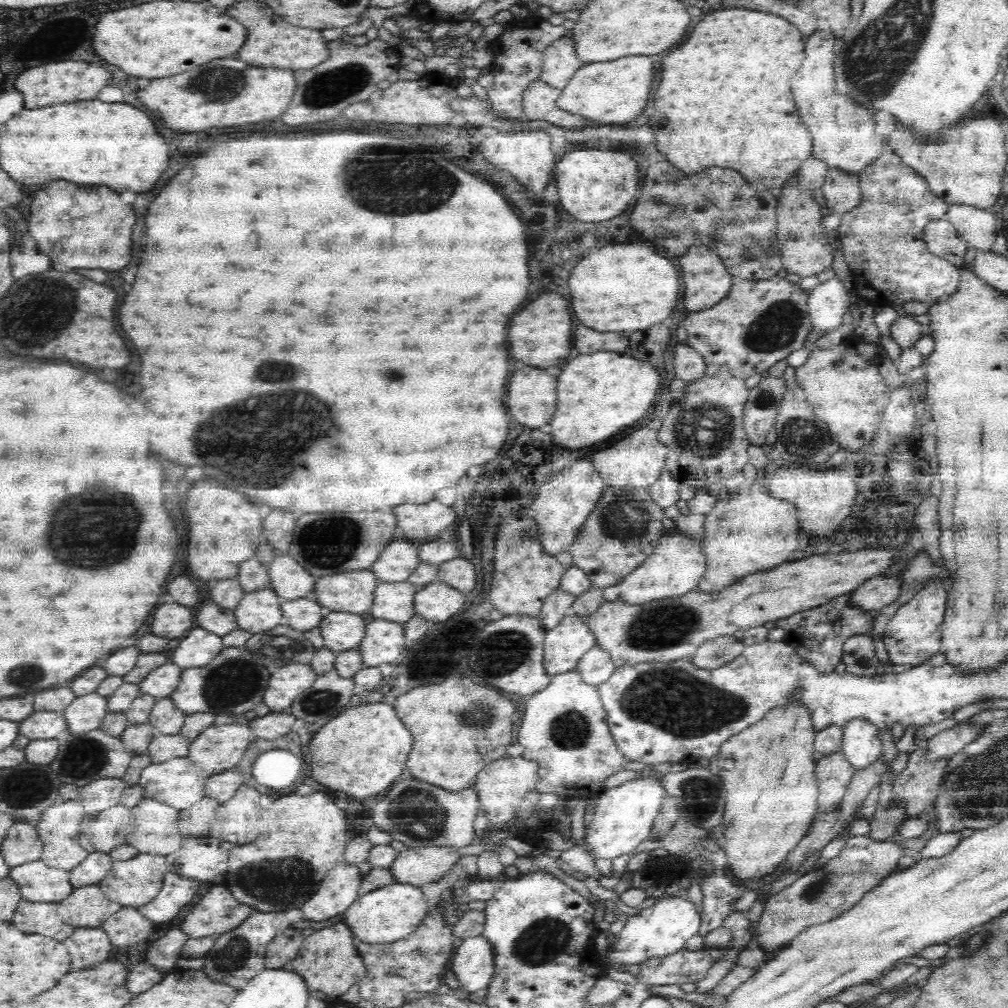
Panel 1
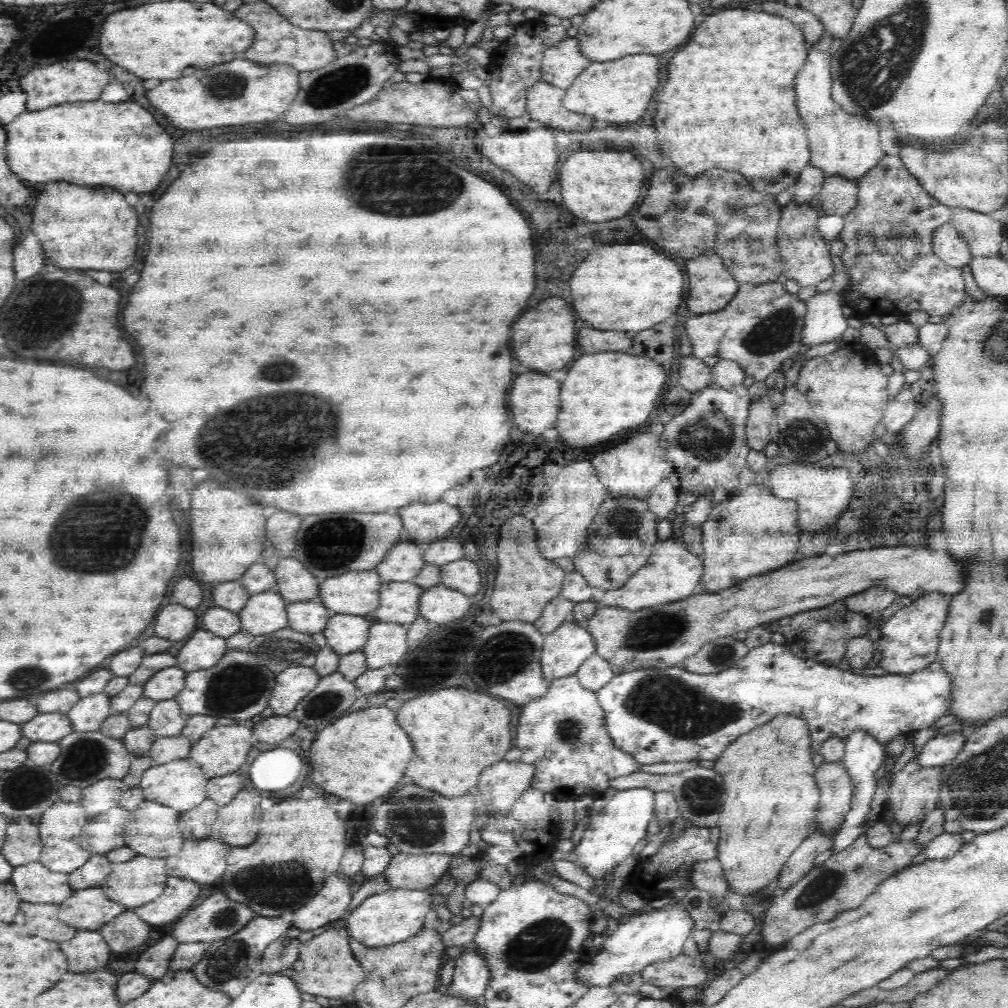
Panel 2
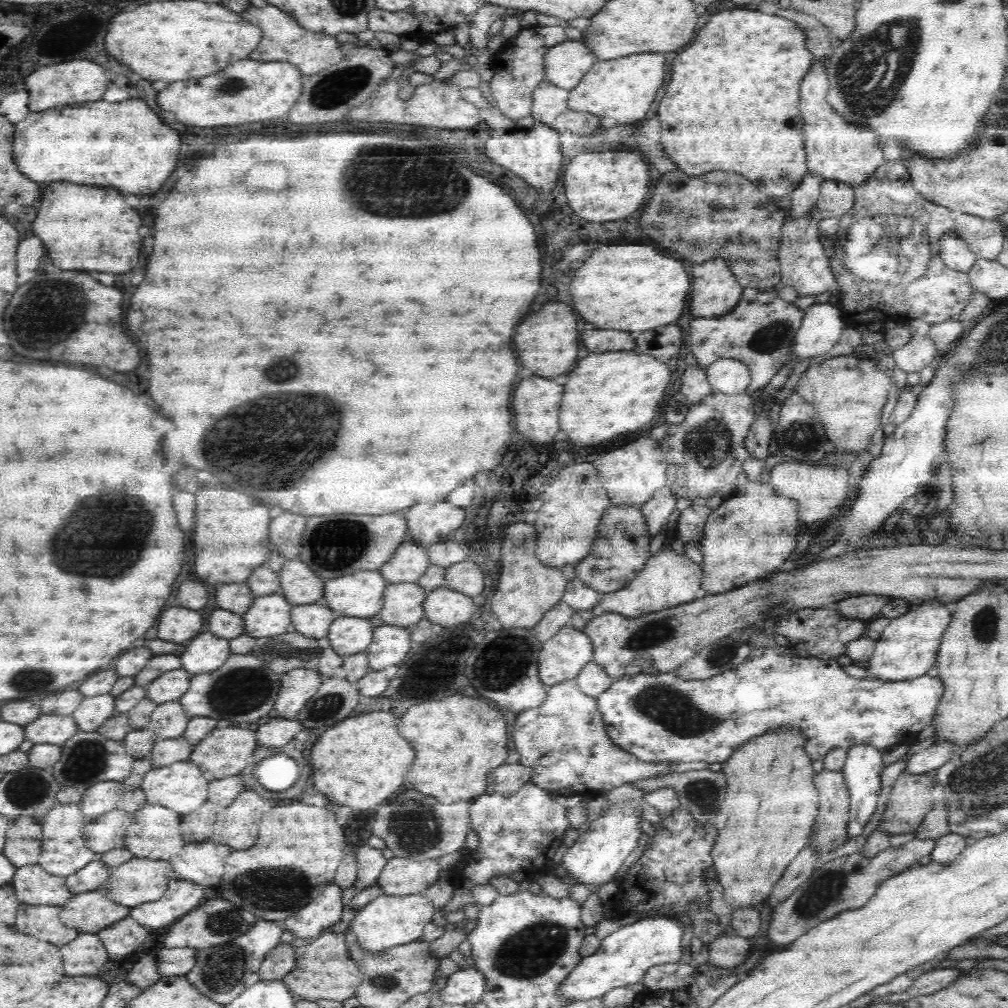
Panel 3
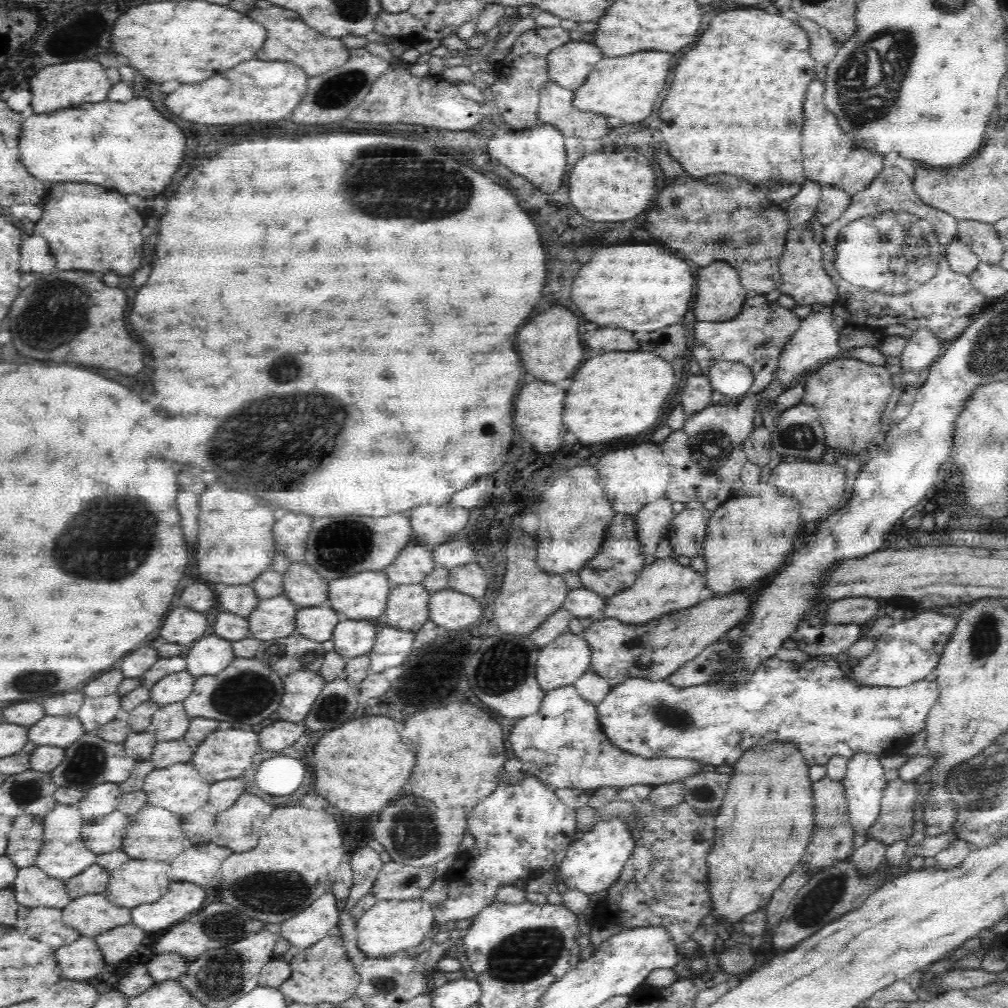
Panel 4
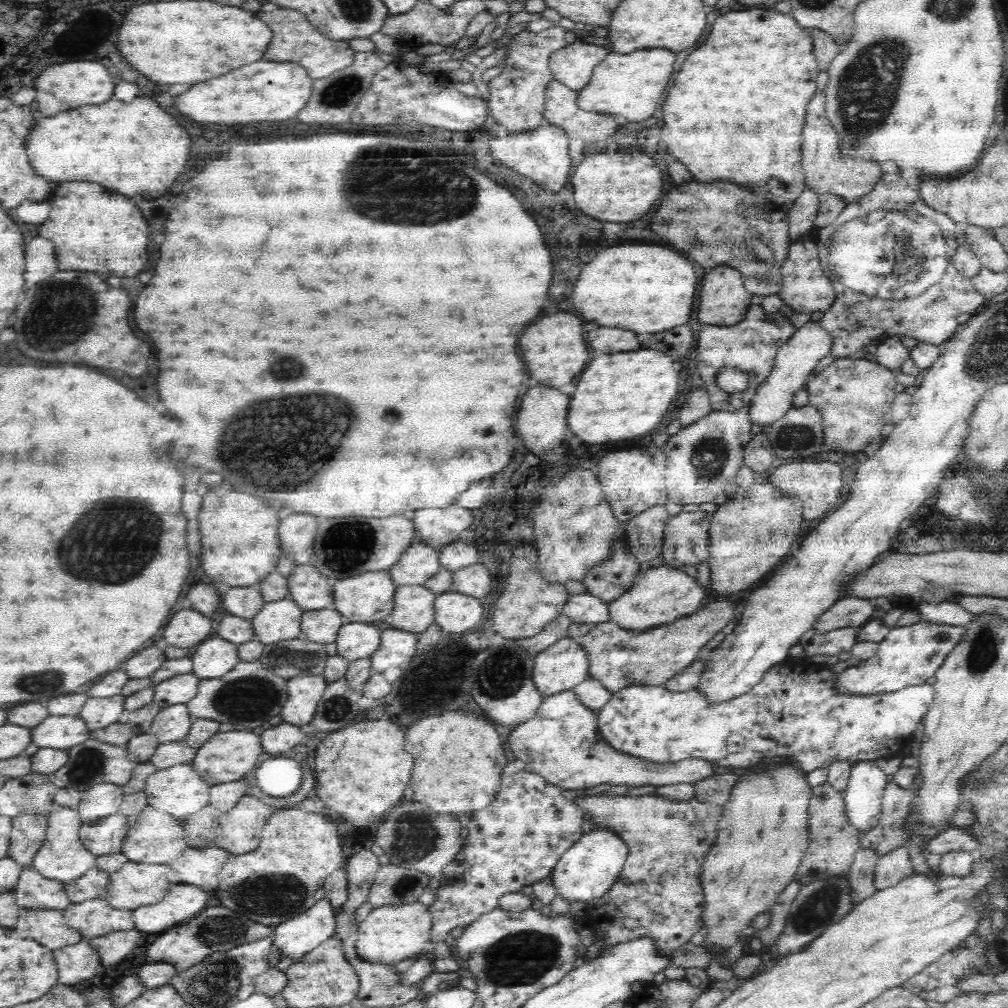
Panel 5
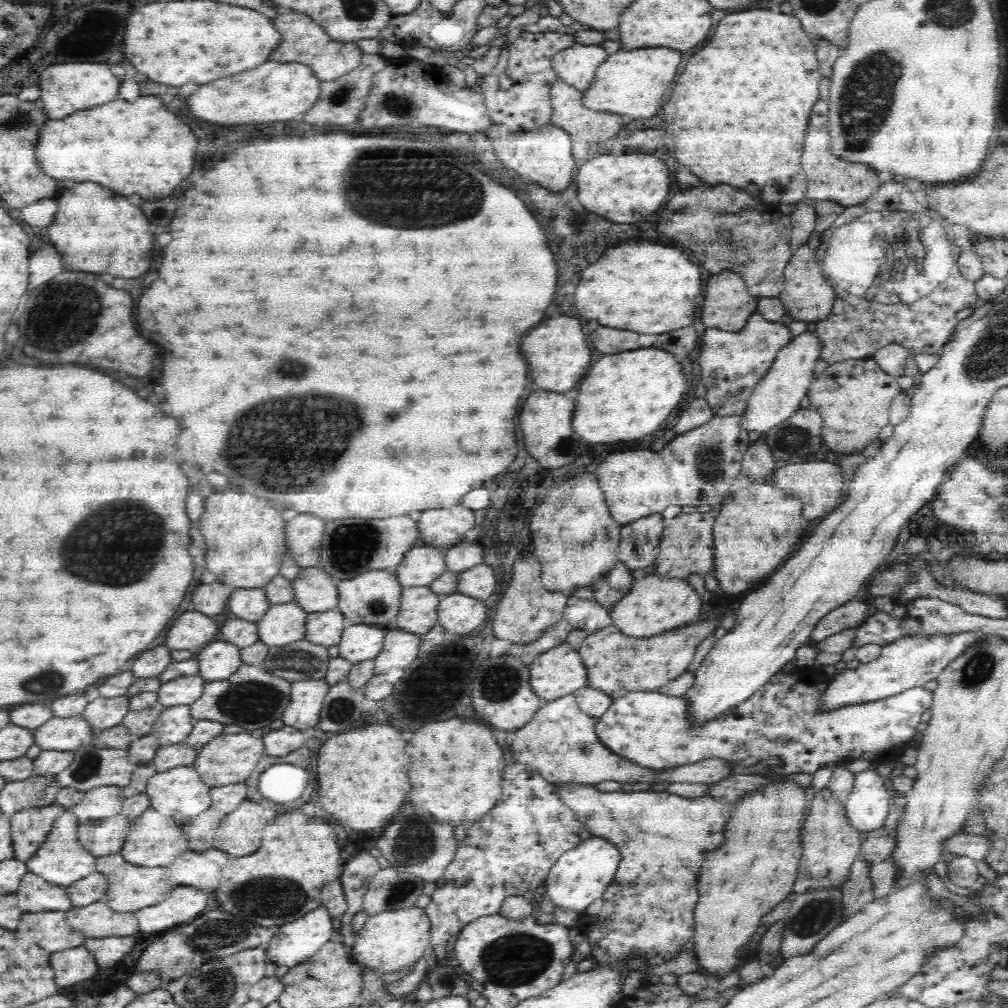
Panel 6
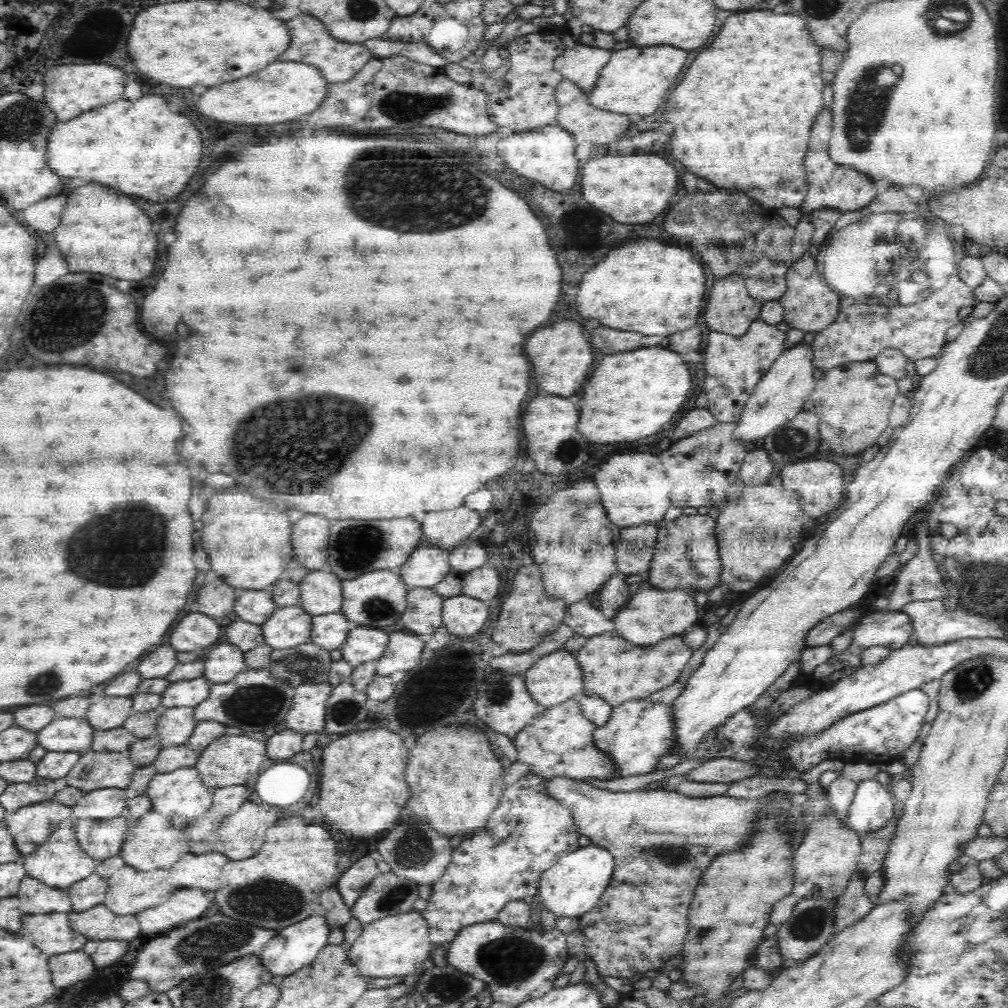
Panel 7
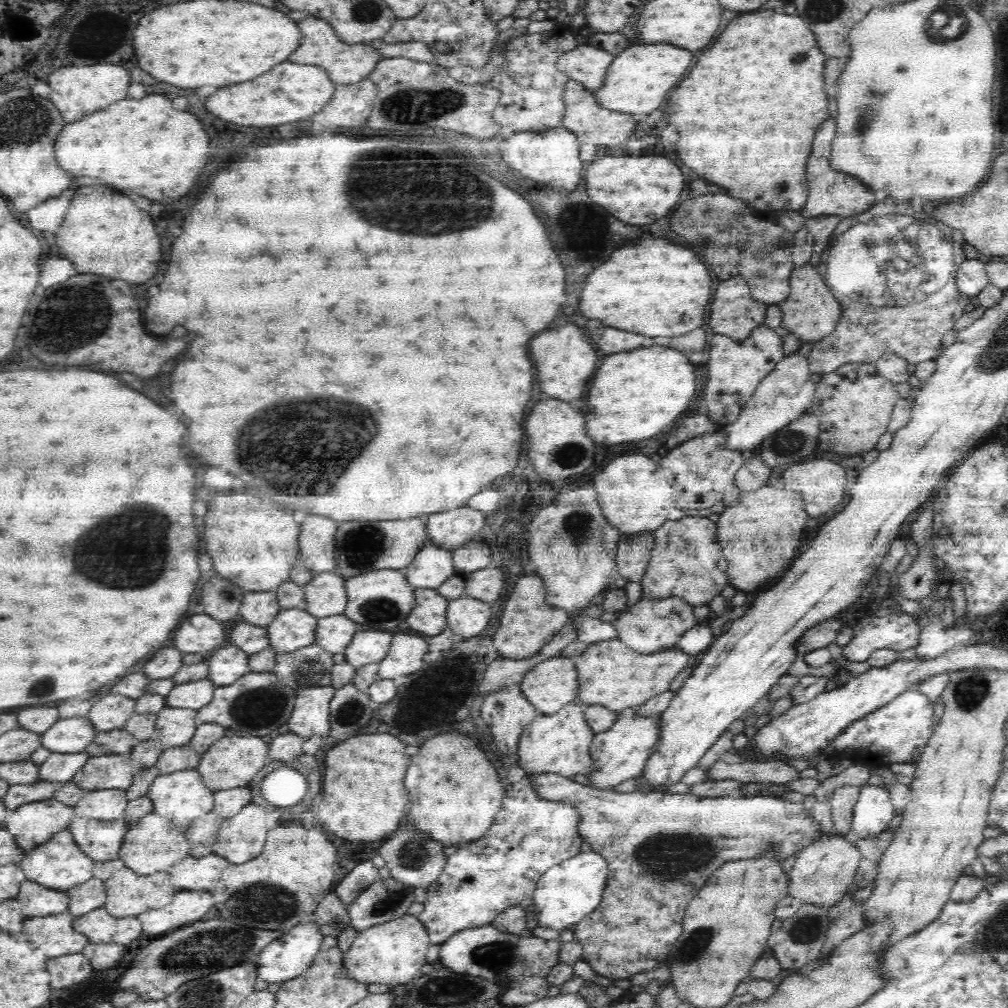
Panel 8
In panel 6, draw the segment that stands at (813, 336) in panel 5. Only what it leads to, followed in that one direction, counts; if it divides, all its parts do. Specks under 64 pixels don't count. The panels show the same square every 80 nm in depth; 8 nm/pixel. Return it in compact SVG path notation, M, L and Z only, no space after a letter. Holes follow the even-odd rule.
M808 329L793 336L786 346L780 348L767 376L754 388L752 396L748 399L744 412L744 429L764 434L801 408L800 401L807 395L808 388L814 380L815 364L822 358L823 348L824 341L818 333L810 332Z

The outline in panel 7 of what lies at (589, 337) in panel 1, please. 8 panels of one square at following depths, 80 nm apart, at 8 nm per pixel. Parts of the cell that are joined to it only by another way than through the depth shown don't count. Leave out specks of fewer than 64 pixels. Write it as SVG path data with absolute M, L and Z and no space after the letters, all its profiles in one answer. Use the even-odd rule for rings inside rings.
M596 328L592 332L592 346L598 348L602 354L612 352L628 352L632 348L642 346L642 334L640 332L624 332L614 328Z

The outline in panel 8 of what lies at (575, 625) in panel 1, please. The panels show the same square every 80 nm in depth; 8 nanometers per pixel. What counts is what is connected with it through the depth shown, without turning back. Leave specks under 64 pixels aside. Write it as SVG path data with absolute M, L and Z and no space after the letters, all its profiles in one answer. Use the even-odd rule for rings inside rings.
M556 654L541 661L535 668L528 671L520 683L528 700L535 704L540 713L554 713L568 702L575 702L579 696L579 672L576 669L577 660L571 656Z

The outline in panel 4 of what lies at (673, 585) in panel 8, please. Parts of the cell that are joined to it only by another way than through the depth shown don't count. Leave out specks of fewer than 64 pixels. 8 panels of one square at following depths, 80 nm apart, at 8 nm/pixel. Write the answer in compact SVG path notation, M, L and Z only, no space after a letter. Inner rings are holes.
M703 507L699 510L684 509L675 515L674 520L668 526L672 556L677 554L692 557L703 554L702 546L712 514L712 510L706 510Z

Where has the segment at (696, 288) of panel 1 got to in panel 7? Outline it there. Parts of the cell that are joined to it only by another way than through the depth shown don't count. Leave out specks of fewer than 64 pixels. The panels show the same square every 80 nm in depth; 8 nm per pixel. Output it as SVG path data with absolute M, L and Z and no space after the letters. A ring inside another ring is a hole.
M726 276L710 286L704 308L704 324L718 330L742 336L752 320L759 316L761 300L752 298L741 276Z

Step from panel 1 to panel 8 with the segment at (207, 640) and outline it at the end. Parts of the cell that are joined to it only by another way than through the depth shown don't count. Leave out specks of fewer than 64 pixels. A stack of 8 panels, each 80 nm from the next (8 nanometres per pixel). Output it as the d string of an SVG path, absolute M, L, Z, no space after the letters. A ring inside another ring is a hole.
M234 644L218 648L208 658L207 679L215 685L232 684L250 671L248 654Z

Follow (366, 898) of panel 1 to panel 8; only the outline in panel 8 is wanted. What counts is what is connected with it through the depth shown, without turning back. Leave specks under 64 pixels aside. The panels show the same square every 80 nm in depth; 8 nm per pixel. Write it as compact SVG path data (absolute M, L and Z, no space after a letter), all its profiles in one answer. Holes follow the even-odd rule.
M406 914L398 919L381 921L380 924L360 931L345 953L344 964L352 970L352 977L368 984L411 984L420 975L420 968L426 963L425 956L430 945L424 922L419 917Z

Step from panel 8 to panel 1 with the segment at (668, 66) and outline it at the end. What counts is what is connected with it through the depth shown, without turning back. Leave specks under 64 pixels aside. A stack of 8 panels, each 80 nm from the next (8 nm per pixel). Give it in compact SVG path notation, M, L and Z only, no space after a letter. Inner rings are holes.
M624 56L620 60L583 64L568 80L568 84L561 88L561 93L556 98L556 108L594 120L600 125L624 124L642 114L648 102L650 82L650 56Z

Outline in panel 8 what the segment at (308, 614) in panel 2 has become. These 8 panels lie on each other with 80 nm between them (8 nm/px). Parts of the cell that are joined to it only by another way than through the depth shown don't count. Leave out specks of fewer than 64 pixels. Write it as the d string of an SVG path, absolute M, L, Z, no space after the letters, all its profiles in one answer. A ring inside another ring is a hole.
M344 613L317 618L313 642L333 654L342 653L353 634L361 628Z

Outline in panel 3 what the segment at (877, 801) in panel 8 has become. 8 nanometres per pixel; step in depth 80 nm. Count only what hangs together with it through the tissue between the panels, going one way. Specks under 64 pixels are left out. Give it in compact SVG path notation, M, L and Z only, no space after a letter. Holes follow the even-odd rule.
M852 742L848 746L846 760L842 768L850 793L850 810L845 831L845 844L854 840L854 838L858 838L858 836L862 836L864 826L868 824L870 816L876 810L876 803L882 786L880 776L882 776L882 771L885 768L882 761L882 751L882 749L872 746L871 742Z

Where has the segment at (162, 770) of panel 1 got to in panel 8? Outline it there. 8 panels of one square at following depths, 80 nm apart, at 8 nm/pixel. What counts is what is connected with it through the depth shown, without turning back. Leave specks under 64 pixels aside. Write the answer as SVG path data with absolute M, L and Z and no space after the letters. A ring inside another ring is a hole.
M194 768L159 774L152 780L147 795L152 801L153 811L166 816L169 822L172 822L178 828L182 828L183 831L189 828L188 824L192 820L212 810L213 791L204 784L201 774Z

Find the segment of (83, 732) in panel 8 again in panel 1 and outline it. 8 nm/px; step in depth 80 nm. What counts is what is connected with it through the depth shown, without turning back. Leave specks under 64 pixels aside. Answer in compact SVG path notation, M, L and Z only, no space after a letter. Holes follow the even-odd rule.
M34 710L17 723L19 734L29 740L62 737L66 731L62 710Z

